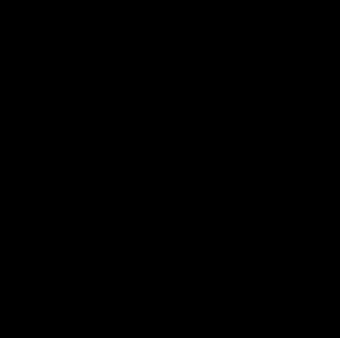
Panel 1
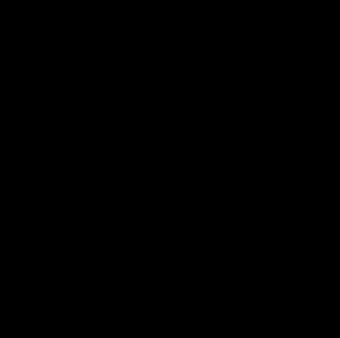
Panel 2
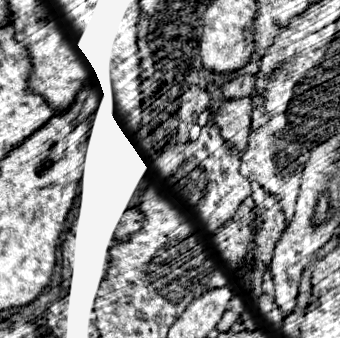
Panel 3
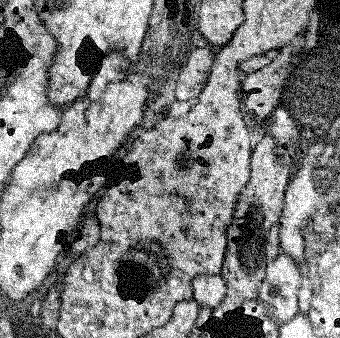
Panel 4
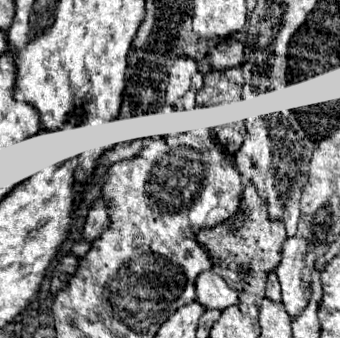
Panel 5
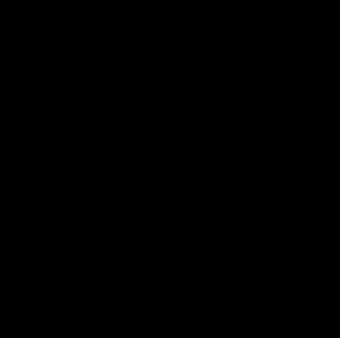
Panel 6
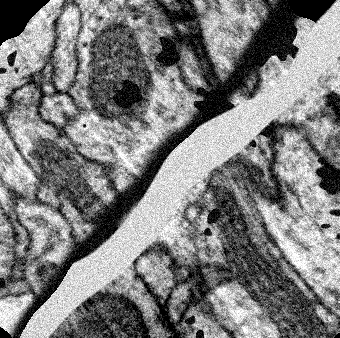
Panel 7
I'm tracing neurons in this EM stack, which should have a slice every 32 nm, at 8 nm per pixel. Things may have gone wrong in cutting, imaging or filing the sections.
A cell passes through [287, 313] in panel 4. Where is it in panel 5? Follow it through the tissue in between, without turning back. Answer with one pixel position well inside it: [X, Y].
[275, 325]

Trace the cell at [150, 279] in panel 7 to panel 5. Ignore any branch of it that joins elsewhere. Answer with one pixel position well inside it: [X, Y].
[222, 94]

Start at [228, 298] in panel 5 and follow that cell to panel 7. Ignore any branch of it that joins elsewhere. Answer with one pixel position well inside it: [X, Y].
[56, 107]

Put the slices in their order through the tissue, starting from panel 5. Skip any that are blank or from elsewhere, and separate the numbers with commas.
5, 3, 7, 4

